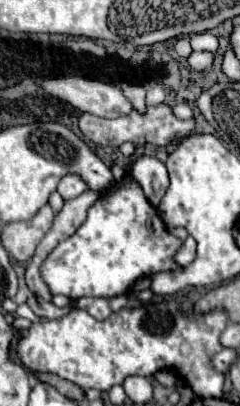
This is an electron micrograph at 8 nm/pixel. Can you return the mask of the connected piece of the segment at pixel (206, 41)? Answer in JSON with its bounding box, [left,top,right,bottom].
[188,31,218,53]

